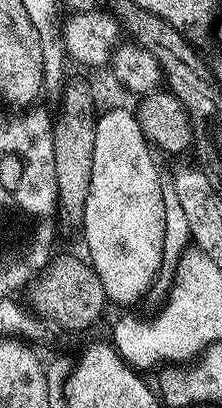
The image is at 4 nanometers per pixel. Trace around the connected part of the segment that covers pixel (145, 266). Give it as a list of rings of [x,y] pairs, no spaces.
[[[112,108],[96,116],[94,170],[90,174],[90,194],[86,194],[86,222],[82,241],[88,247],[86,259],[98,274],[102,288],[113,305],[132,304],[142,299],[166,255],[166,210],[162,202],[165,185],[160,184],[160,172],[156,169],[156,160],[151,151],[150,141],[144,135],[135,111]]]

